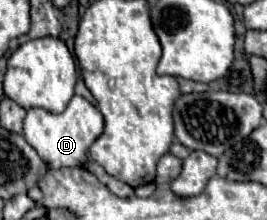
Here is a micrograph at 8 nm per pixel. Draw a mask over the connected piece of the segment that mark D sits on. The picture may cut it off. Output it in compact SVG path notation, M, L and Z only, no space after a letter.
M74 96L64 112L50 114L42 108L30 108L24 118L24 136L26 142L40 154L40 158L48 164L48 168L80 168L88 162L88 148L92 142L104 132L104 116L102 112L84 100L82 96Z

